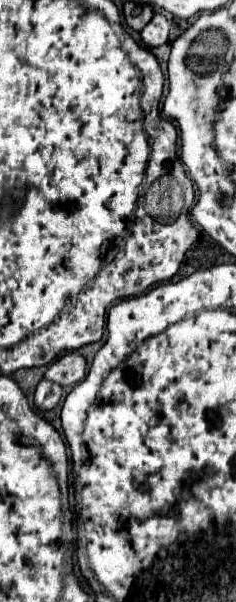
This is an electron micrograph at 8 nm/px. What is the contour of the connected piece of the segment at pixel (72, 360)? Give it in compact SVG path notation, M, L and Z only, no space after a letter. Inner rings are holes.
M67 352L49 366L45 378L55 380L61 386L71 386L71 384L79 384L85 378L85 370L87 370L85 356L79 352Z

